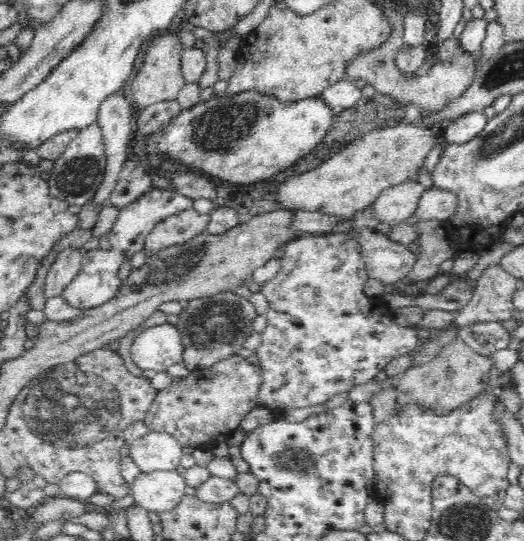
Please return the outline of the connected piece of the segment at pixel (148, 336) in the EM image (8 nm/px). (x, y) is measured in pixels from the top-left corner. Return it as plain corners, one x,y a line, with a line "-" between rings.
164,323
144,329
130,347
130,357
139,369
153,369
158,373
182,362
184,337
175,325

